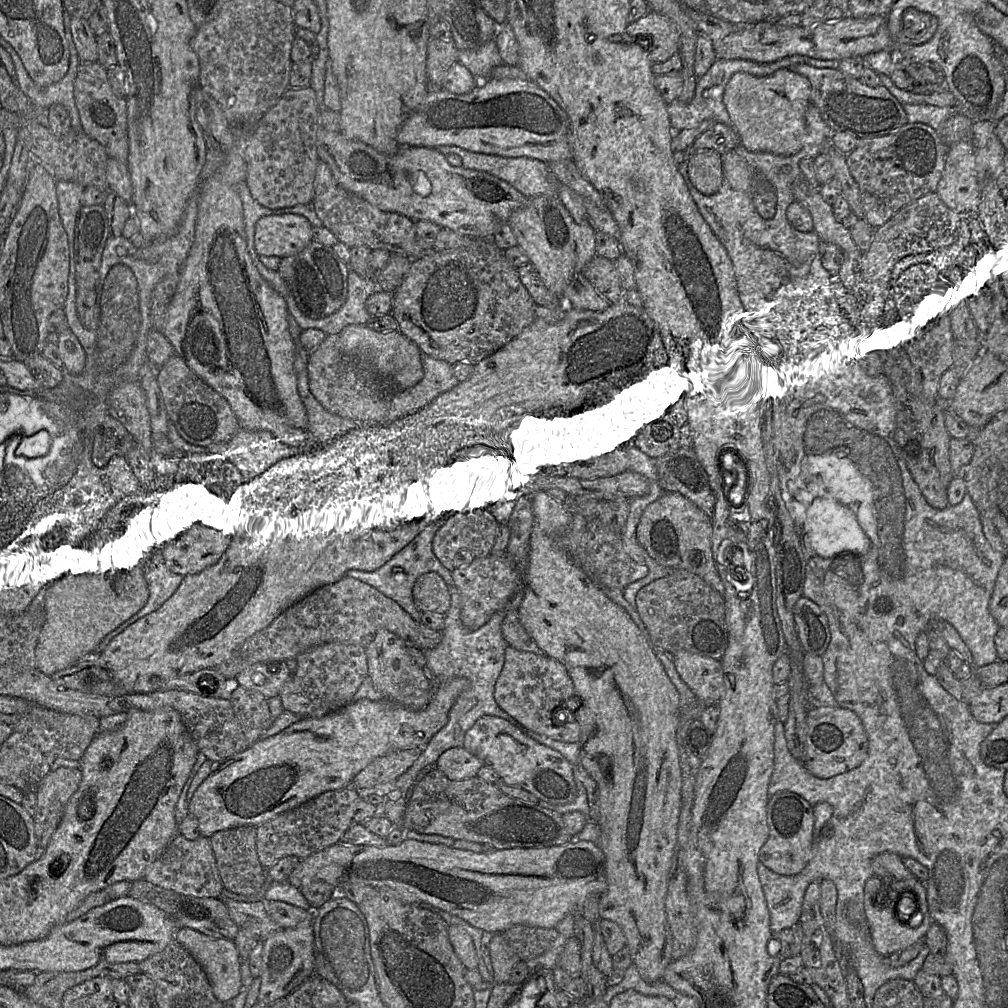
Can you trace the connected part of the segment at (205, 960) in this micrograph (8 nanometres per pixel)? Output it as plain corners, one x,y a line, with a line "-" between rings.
189,928
178,929
173,938
182,946
205,973
213,994
221,1002
235,998
241,988
238,949
231,940
214,938

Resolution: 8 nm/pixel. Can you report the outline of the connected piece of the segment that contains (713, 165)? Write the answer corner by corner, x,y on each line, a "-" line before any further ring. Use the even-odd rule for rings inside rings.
697,149
690,158
684,177
689,189
694,187
703,195
714,195
725,180
722,154
713,149

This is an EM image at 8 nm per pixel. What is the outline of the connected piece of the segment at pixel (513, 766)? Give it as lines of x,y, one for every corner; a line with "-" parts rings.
483,715
464,732
463,748
508,784
518,786
551,805
572,803
577,796
572,765
562,754
531,738
507,720

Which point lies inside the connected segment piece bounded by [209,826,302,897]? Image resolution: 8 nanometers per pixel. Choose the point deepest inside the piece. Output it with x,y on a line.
234,849

